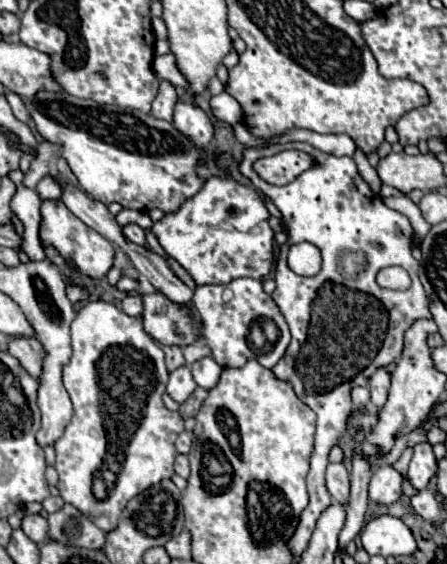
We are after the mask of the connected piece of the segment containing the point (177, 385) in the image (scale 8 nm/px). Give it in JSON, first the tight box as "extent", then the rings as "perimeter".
{"extent":[167,366,197,404],"perimeter":[[[181,366],[175,372],[171,372],[169,384],[167,384],[167,394],[175,402],[179,402],[179,404],[185,402],[193,394],[195,388],[197,388],[197,384],[193,382],[193,376],[189,374],[189,368],[187,366]]]}

